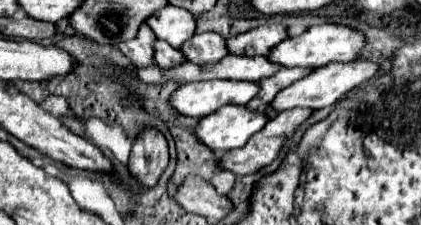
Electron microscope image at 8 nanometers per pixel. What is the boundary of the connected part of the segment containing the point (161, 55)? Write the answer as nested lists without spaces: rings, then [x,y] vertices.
[[[156,39],[156,41],[152,43],[152,47],[154,47],[154,63],[156,63],[158,67],[168,69],[168,67],[176,67],[176,65],[184,63],[182,53],[180,53],[178,49],[166,45],[166,41]]]

